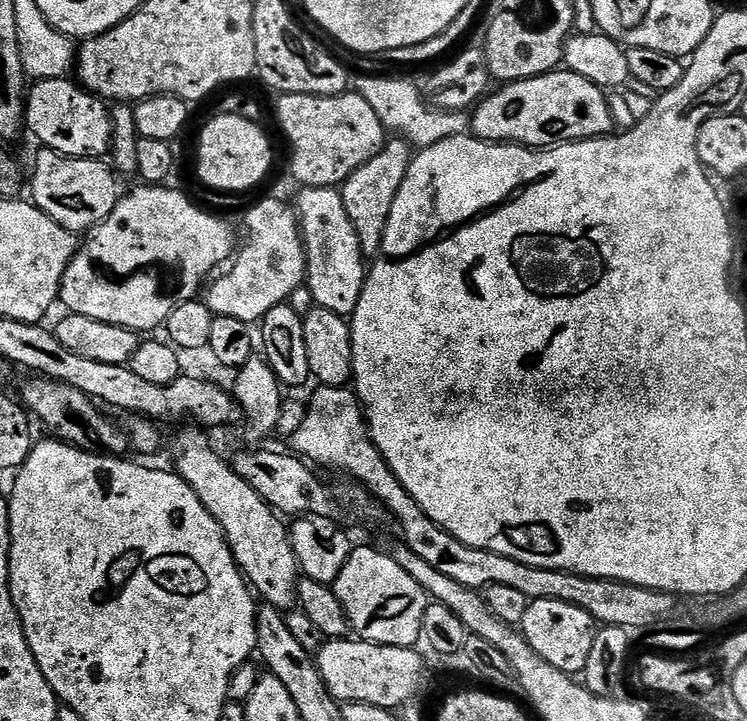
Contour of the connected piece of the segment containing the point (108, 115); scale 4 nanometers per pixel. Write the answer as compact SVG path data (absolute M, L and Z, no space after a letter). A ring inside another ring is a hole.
M68 78L37 80L27 89L26 128L41 140L43 147L63 156L99 160L112 150L112 108L101 97Z

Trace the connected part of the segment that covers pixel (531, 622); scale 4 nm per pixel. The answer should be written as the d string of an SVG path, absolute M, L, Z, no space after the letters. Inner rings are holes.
M553 600L531 601L526 618L522 618L518 627L524 633L526 642L530 642L536 653L550 662L550 666L569 674L583 673L598 631L596 621L590 614L586 614L586 610L578 610L578 606Z

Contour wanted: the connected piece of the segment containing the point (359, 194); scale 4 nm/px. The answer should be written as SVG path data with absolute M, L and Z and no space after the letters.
M389 139L383 150L374 154L366 166L358 166L358 170L354 170L354 174L350 174L350 178L340 188L346 202L346 214L350 214L350 222L354 222L354 234L358 234L360 249L364 251L365 257L375 258L380 255L386 222L390 222L394 198L398 198L398 190L402 190L402 182L406 178L406 170L410 170L413 155L413 145L407 140Z

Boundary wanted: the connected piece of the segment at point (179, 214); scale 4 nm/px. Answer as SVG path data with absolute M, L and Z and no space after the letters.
M141 183L139 187L140 188L134 189L133 192L125 191L123 195L121 195L118 203L114 206L114 210L111 214L109 214L101 224L96 225L95 228L91 229L91 231L83 237L82 243L76 249L76 256L68 264L66 274L60 283L60 295L58 300L61 305L64 303L65 306L68 307L67 311L71 313L71 315L94 318L98 322L110 322L114 326L132 328L138 333L148 334L147 332L150 331L151 328L156 328L159 324L160 327L167 325L170 314L177 306L186 303L187 300L197 299L197 297L201 295L202 289L205 287L209 277L217 270L223 269L225 265L233 259L234 253L238 248L238 236L232 233L232 228L226 221L219 220L216 216L211 216L206 209L199 208L186 193L179 192L178 189L172 188L173 186Z

